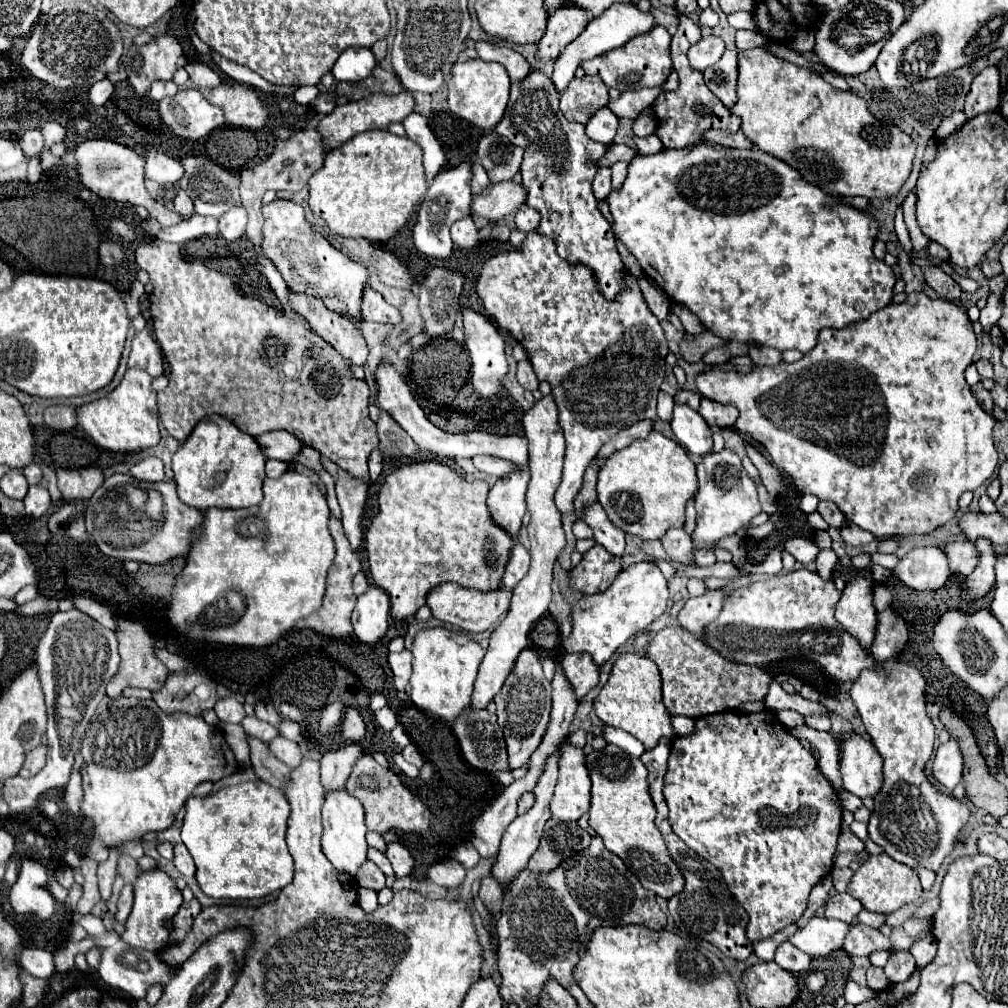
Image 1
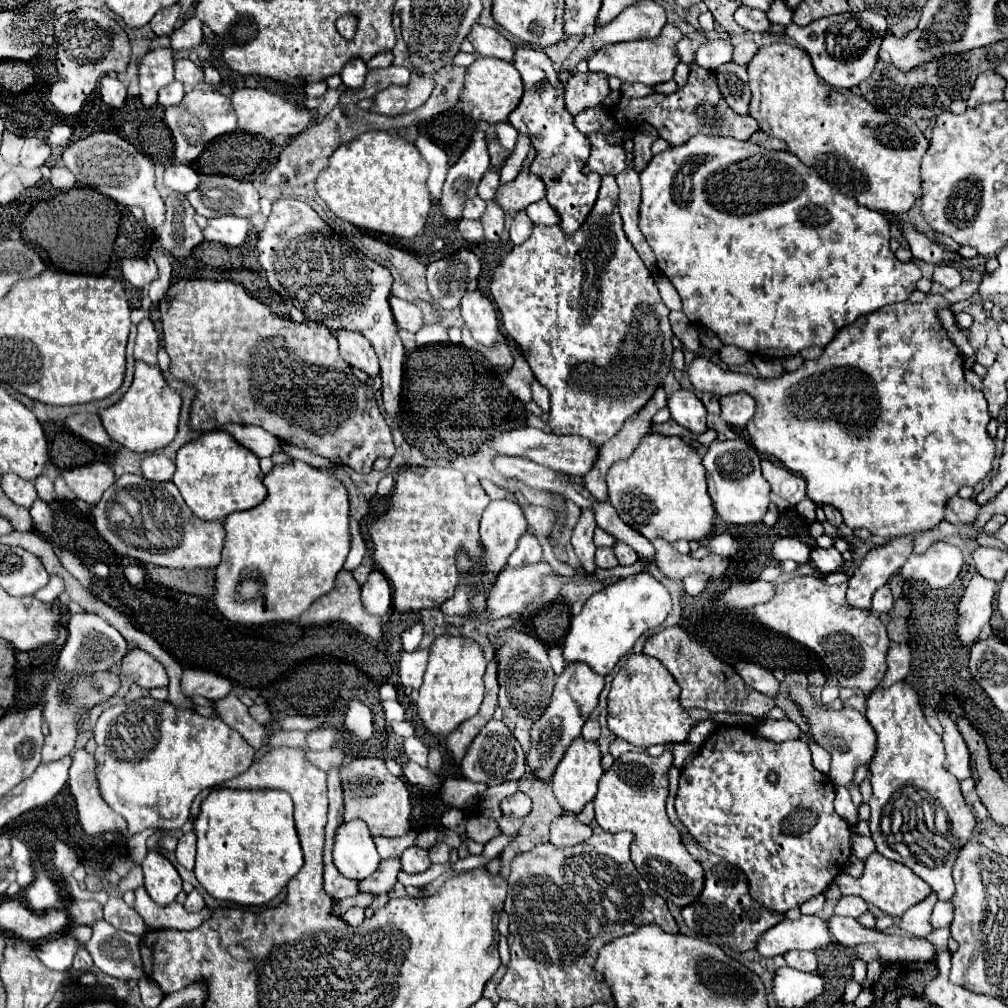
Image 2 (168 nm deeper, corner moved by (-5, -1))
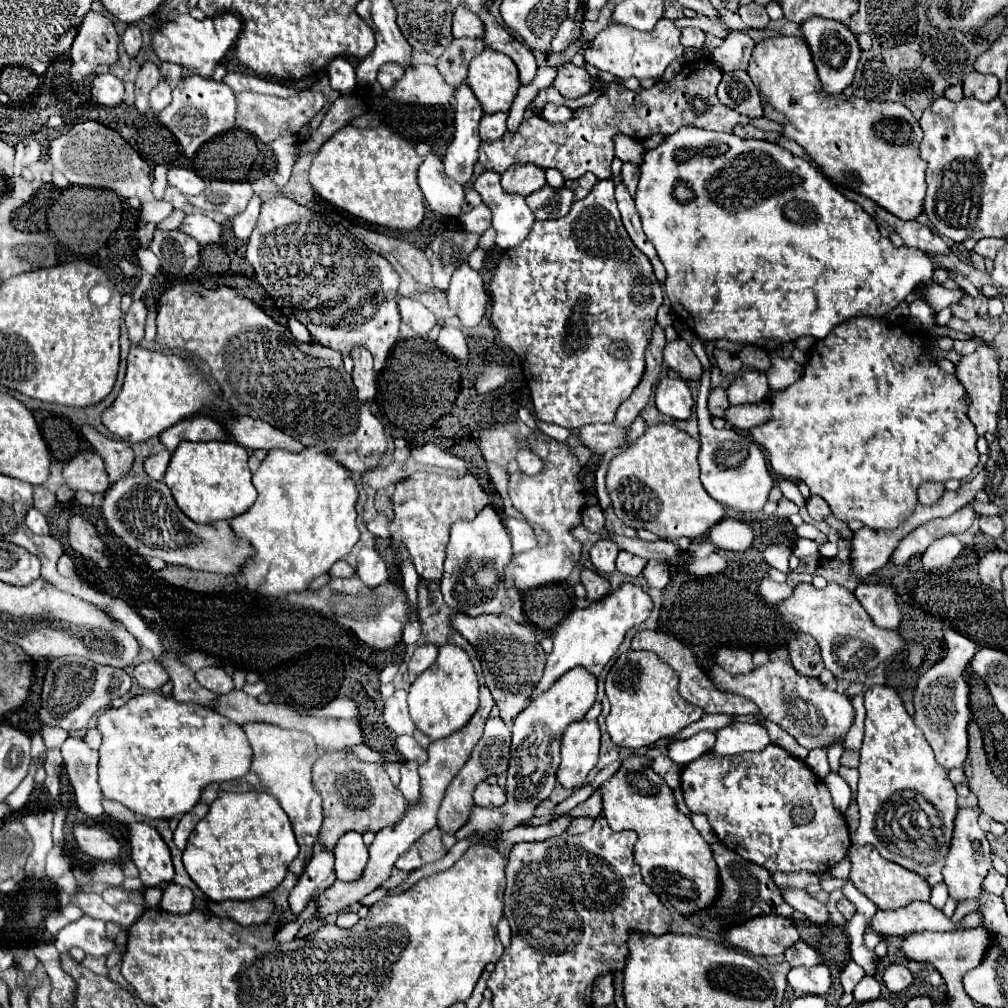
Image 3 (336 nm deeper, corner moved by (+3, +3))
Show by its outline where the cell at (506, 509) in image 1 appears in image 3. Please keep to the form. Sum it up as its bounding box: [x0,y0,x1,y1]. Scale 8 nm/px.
[442,506,526,624]

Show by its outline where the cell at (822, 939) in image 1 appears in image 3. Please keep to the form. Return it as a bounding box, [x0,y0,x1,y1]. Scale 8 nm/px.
[724,916,798,956]

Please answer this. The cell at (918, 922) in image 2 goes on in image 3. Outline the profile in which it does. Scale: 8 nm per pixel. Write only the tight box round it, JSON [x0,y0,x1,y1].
[872,901,982,936]

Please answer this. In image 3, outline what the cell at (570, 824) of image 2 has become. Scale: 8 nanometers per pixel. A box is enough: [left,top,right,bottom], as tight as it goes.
[568,818,592,834]

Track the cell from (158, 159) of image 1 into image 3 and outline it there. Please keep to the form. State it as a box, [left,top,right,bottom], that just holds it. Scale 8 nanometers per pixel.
[168,168,206,196]

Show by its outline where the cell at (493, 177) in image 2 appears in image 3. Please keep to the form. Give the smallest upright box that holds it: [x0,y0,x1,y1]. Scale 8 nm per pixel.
[474,172,534,250]

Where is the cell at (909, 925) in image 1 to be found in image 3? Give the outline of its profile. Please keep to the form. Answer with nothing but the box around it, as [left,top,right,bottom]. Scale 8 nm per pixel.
[930,882,948,910]

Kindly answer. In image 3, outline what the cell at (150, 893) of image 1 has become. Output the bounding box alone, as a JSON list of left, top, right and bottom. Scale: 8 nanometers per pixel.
[130,822,174,888]

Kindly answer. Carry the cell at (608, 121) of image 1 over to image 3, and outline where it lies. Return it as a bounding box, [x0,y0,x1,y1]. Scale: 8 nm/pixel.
[542,104,574,122]

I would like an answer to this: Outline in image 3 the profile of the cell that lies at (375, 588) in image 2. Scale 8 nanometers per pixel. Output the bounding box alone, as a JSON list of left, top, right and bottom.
[356,548,388,588]

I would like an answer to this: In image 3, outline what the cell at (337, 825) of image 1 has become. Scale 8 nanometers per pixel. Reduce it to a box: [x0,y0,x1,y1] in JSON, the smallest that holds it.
[336,832,368,882]

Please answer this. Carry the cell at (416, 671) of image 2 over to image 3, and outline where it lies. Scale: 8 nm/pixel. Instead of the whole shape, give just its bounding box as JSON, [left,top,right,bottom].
[408,644,436,682]

